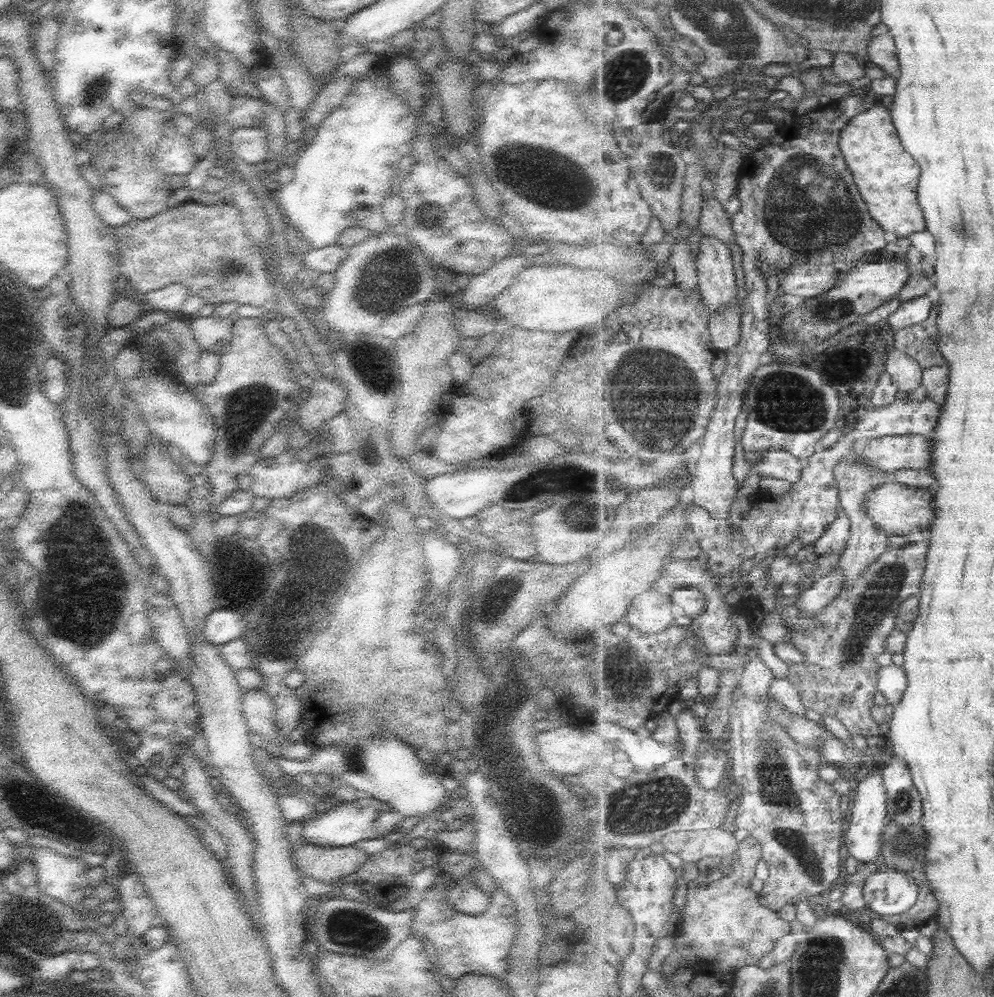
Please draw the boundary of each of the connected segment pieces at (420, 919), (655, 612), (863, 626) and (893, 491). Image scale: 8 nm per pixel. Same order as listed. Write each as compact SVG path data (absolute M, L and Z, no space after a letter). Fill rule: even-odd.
M442 871L416 906L412 930L420 937L424 937L430 946L434 967L439 976L456 980L470 973L493 977L506 975L510 950L513 949L517 935L517 910L514 899L503 889L498 888L489 894L491 901L486 912L476 915L464 914L458 912L447 901L448 894L457 880Z
M652 588L638 596L638 602L630 608L628 622L646 634L660 634L675 624L672 606L670 595Z
M925 539L917 543L892 549L889 548L876 564L872 565L860 580L854 584L849 592L844 591L821 613L818 613L814 630L796 627L792 630L791 639L795 648L803 652L805 661L803 663L791 664L788 680L799 690L803 705L807 710L814 710L824 716L833 716L846 726L847 730L853 734L862 736L886 736L886 728L880 726L874 716L872 708L878 704L879 700L879 674L882 665L878 663L878 658L889 652L889 638L897 629L897 618L901 614L902 607L910 597L920 595L922 583L925 580L926 565L929 564L929 550L931 541Z
M894 479L886 481L869 494L868 507L870 518L885 530L889 536L906 536L910 532L929 529L937 518L935 488L921 488L904 485Z

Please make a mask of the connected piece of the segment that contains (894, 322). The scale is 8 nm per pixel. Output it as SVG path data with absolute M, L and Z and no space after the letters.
M922 296L903 302L898 313L894 313L888 322L892 330L897 333L900 330L922 324L930 318L932 311L934 311L934 300L930 296Z

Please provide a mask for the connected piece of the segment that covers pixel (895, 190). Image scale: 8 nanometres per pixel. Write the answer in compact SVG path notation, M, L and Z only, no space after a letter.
M877 105L854 118L841 138L841 149L858 178L858 188L870 212L892 238L909 238L911 234L928 229L925 210L918 200L922 168L902 144L892 111L887 106Z

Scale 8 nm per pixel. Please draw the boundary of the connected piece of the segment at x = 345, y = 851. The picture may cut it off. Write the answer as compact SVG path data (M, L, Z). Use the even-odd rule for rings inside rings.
M309 842L296 845L293 855L301 876L310 876L320 881L322 885L334 887L345 879L354 878L357 870L369 859L369 855L356 845L318 846Z

